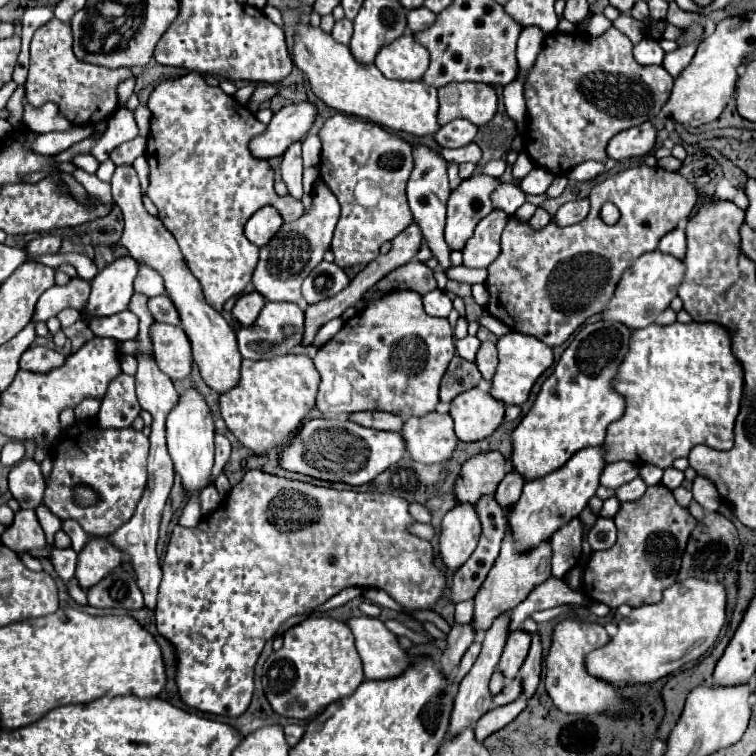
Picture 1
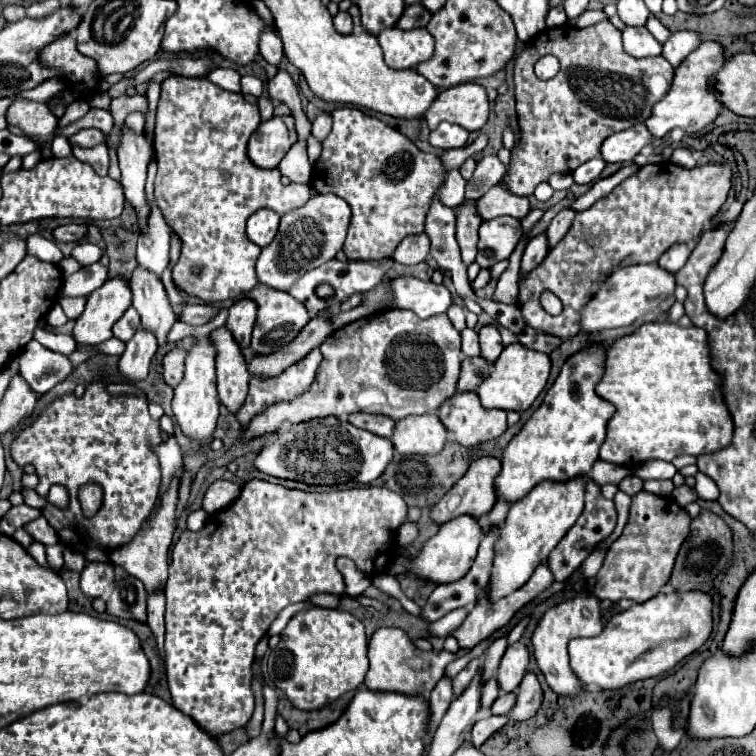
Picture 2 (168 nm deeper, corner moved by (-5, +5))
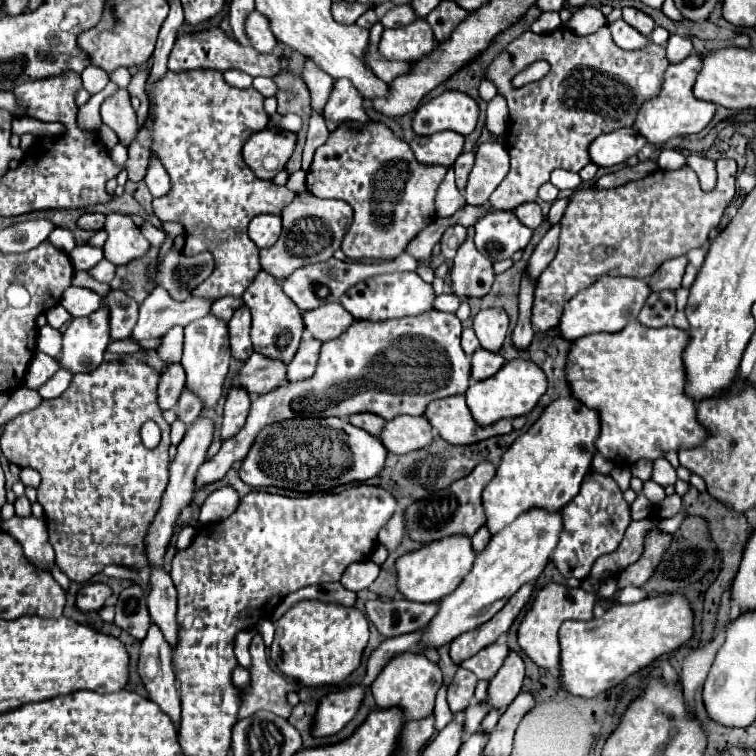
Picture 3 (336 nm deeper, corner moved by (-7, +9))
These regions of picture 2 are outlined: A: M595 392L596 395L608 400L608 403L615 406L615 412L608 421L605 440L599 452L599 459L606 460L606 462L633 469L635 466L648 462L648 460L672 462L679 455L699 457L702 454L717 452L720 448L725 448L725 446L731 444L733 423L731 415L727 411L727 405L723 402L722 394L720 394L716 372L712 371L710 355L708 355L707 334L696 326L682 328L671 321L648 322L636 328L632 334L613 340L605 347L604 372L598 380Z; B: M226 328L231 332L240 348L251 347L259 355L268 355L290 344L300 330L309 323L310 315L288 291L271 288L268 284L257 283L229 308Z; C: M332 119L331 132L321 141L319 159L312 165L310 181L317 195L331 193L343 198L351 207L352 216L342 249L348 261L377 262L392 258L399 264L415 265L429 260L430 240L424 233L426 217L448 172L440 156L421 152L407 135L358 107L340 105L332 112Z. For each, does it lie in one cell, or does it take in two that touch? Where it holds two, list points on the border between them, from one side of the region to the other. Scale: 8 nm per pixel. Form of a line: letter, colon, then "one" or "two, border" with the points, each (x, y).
A: one
B: two, border (246, 296), (255, 306), (255, 318), (251, 330), (250, 345)
C: two, border (423, 233), (407, 235), (396, 246), (392, 252), (392, 257)

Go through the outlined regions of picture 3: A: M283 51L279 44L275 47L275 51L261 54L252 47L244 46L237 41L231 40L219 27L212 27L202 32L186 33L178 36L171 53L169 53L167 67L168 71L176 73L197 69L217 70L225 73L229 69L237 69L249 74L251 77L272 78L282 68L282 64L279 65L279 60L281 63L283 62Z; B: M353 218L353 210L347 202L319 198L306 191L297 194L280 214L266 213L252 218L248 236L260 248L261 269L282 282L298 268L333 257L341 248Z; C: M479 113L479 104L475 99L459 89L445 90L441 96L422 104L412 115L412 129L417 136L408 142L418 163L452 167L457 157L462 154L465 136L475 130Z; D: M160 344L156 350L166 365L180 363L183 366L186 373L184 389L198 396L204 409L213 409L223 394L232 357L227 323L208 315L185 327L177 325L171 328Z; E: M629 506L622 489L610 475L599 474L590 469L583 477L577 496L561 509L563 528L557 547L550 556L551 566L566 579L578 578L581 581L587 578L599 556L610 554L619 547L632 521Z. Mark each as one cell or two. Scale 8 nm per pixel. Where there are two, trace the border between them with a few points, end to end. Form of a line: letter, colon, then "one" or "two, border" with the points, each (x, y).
A: one
B: two, border (280, 214), (280, 234), (269, 247), (260, 249)
C: two, border (417, 135), (428, 135), (435, 131), (452, 130), (459, 132), (464, 137)
D: two, border (184, 327), (182, 345), (180, 362)
E: one

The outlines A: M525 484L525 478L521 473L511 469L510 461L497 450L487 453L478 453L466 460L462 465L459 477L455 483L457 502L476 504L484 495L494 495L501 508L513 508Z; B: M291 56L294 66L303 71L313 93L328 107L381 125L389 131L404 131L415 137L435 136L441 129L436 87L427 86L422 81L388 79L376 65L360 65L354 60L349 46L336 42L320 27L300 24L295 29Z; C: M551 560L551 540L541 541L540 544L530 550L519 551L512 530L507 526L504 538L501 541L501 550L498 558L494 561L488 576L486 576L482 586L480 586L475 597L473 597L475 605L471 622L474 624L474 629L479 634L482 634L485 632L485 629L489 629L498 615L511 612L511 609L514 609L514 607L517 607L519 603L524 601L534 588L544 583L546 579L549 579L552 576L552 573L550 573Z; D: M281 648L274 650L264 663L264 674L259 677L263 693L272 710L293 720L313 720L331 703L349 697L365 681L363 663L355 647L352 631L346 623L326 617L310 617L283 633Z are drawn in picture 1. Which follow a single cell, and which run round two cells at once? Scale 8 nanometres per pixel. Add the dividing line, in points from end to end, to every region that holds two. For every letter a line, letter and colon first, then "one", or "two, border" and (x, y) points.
A: two, border (510, 468), (497, 484), (494, 494)
B: one
C: one
D: one

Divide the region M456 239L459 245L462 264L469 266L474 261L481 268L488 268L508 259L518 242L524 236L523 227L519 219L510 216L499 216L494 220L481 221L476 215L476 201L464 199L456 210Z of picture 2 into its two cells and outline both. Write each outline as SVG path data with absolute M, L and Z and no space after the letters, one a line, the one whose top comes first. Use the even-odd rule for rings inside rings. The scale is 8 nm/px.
M464 199L456 210L456 239L462 264L469 266L476 261L478 252L478 231L482 224L476 215L476 201Z
M499 216L494 220L482 221L478 231L476 263L488 268L508 259L524 236L519 219Z

